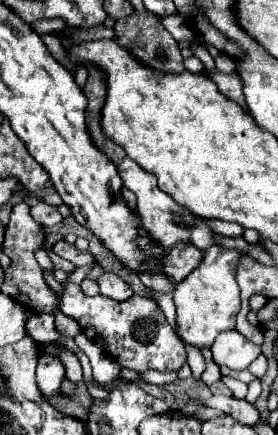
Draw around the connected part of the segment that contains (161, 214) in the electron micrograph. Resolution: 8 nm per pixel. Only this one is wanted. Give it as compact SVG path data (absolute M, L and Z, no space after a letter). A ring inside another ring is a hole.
M123 158L123 162L121 162L117 168L119 168L119 174L121 174L121 178L123 178L125 188L131 190L131 192L137 196L137 212L139 212L139 216L141 216L141 220L143 220L143 228L149 232L149 236L151 236L155 242L159 242L165 250L171 250L177 240L189 240L189 230L187 230L187 228L179 228L179 226L175 224L173 212L181 212L181 220L187 222L187 224L193 224L197 218L191 216L187 208L183 208L183 206L179 206L175 200L171 200L171 196L163 194L163 192L157 188L157 178L151 176L149 172L145 172L139 164L135 164L135 160Z

